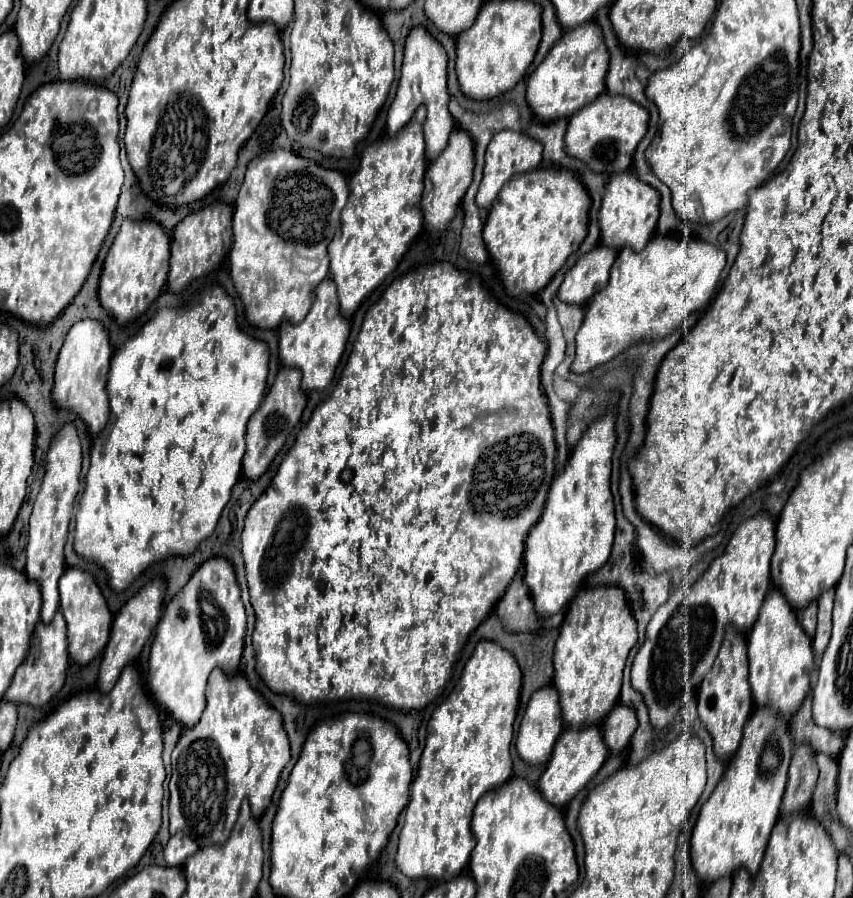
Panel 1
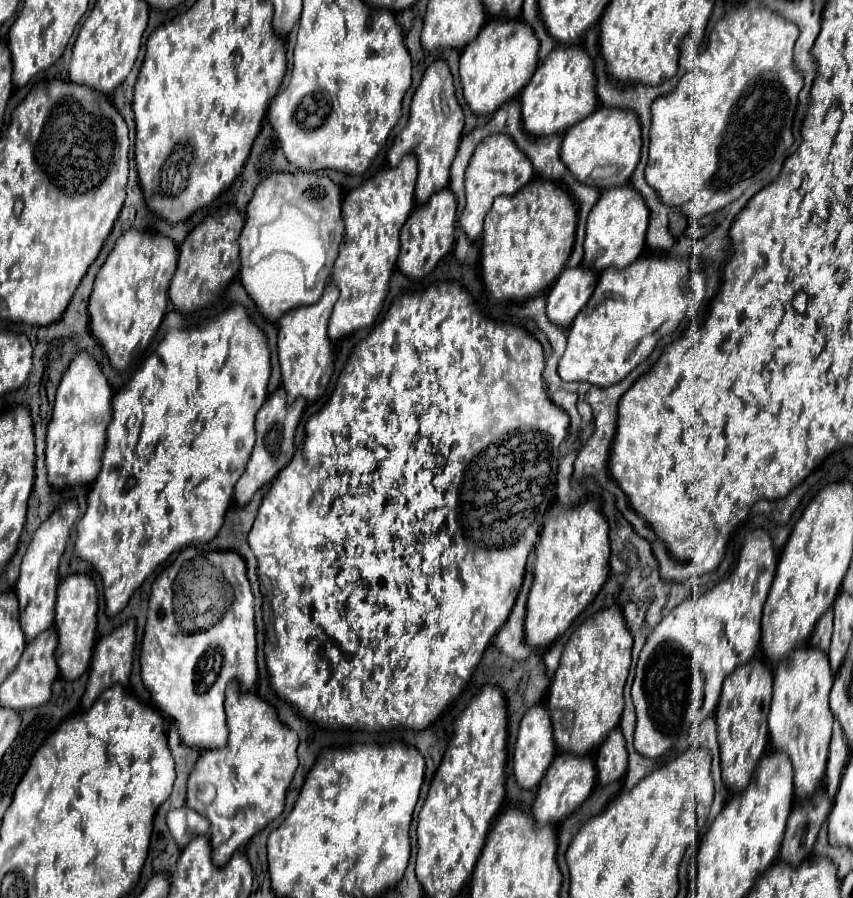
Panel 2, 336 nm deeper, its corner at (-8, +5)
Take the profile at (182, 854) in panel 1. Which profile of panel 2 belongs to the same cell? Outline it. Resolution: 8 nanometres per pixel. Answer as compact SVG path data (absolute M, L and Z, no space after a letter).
M183 805L179 809L171 809L167 813L167 825L169 825L169 831L177 843L179 849L183 849L191 837L197 837L197 835L207 835L209 833L209 821L199 815L195 809Z

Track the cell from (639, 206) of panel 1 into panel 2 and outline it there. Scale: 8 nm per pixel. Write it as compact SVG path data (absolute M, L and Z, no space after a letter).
M631 185L611 187L603 191L587 219L587 233L583 243L585 255L581 265L587 269L595 269L597 273L609 267L623 269L631 265L645 249L647 223L649 223L649 209L645 201L639 197L639 193L631 189Z

